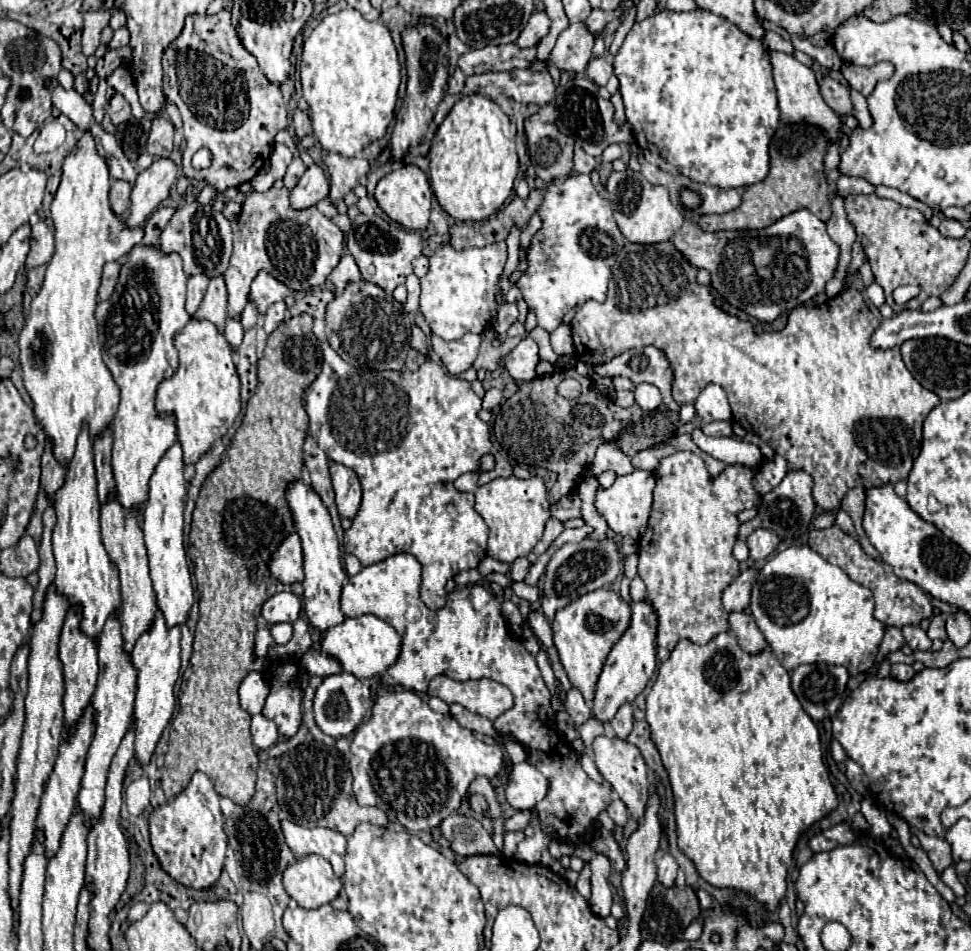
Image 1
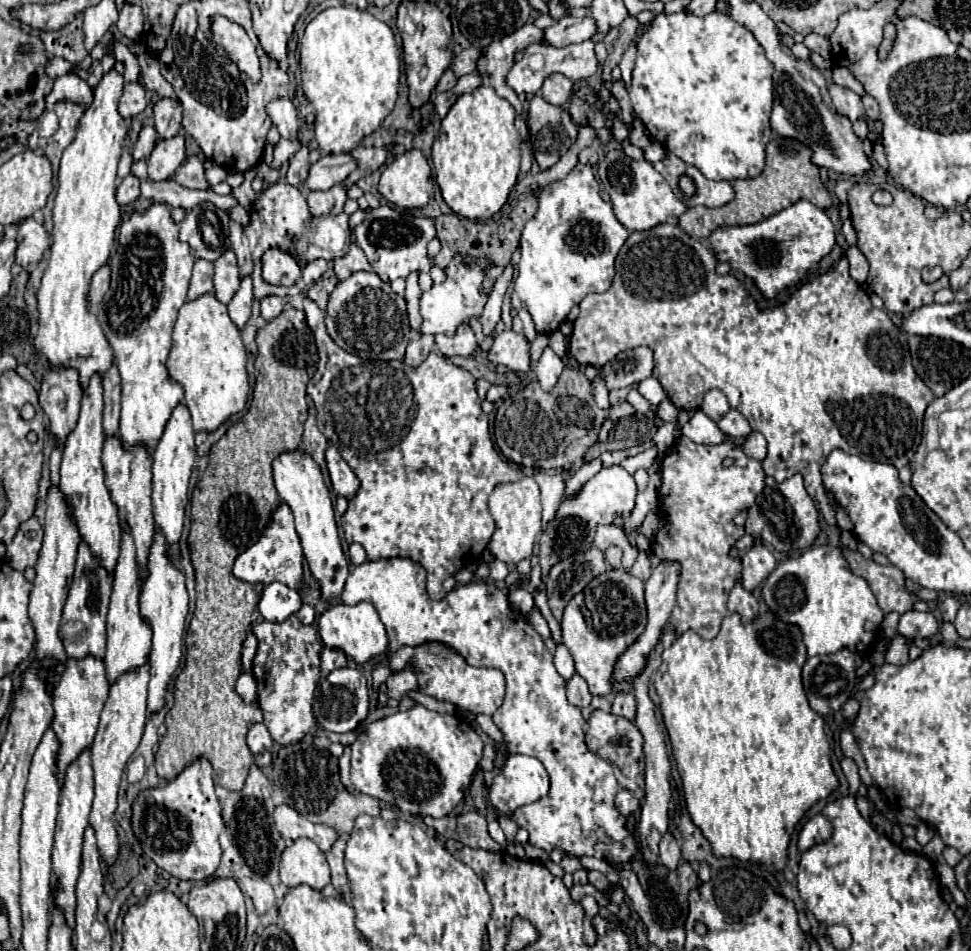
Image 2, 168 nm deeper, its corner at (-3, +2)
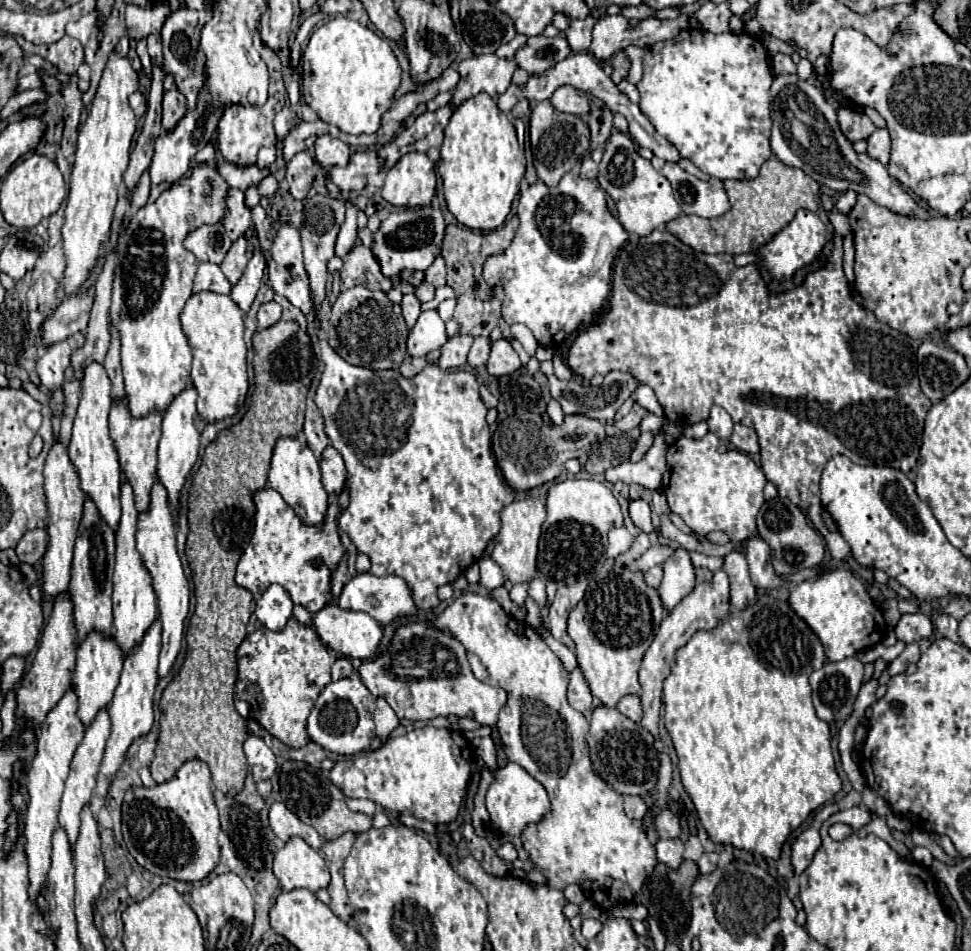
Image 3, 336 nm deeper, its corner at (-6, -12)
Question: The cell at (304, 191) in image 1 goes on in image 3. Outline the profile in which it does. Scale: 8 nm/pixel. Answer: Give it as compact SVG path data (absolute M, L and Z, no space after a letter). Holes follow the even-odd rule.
M357 151L351 155L349 165L345 167L333 167L331 169L331 181L341 191L361 191L367 185L367 177L373 173L379 173L385 167L385 161L379 157L379 153L373 151Z

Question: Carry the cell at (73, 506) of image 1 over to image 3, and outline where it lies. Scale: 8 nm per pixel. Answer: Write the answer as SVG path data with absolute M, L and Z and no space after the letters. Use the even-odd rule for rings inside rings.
M89 363L83 371L81 379L81 397L73 423L73 437L69 441L69 457L79 469L81 489L89 495L99 509L99 515L111 529L117 529L121 517L119 505L119 487L121 487L121 467L117 459L117 449L113 447L113 439L109 437L109 407L111 407L111 381L103 367L103 363Z

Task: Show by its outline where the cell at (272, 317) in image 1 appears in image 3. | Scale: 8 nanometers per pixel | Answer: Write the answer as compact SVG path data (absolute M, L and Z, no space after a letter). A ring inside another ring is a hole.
M269 301L269 303L263 303L263 305L259 307L259 313L257 313L259 327L271 327L271 325L275 325L279 319L281 319L281 305L279 305L279 303Z

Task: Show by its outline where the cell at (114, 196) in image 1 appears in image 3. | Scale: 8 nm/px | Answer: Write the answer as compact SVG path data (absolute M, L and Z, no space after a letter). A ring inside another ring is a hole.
M145 171L141 175L141 181L135 187L135 193L133 193L133 199L131 199L131 207L139 209L139 207L143 207L147 203L147 199L149 199L149 187L151 187L151 183L149 183L149 171Z

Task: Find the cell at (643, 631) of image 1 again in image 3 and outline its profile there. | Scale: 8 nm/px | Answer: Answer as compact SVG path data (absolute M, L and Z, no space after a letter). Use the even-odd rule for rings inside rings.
M677 547L673 555L663 563L663 581L659 585L659 595L663 601L665 611L669 613L683 597L687 597L697 579L695 579L695 567L691 563L689 551L683 547Z

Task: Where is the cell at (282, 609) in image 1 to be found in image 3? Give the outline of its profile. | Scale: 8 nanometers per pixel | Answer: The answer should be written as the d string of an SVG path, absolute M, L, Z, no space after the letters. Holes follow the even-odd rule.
M269 585L267 591L257 599L255 617L271 631L285 627L287 619L293 615L293 601L281 585Z

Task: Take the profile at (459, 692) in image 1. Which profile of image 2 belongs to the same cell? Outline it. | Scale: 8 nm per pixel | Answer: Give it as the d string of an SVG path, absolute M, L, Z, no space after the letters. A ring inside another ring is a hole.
M426 643L422 647L400 647L398 653L388 661L392 667L392 675L386 681L388 697L402 699L406 691L416 689L426 695L432 695L440 701L450 701L460 709L468 709L472 713L492 715L504 701L504 675L498 669L478 669L470 667L460 655L456 655L450 647L442 643ZM408 665L414 665L414 671L408 671Z

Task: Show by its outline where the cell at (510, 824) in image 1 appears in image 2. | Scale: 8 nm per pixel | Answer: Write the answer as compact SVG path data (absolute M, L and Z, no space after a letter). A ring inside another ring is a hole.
M512 815L500 817L498 823L500 823L500 827L502 827L506 839L508 839L508 841L514 841L514 837L516 837L516 833L518 833L518 825L516 825L516 821L512 819Z

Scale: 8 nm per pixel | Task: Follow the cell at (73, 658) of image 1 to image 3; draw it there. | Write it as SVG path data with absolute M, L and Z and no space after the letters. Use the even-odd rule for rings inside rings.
M85 499L81 527L75 539L73 565L71 565L71 583L69 593L75 605L75 627L77 627L77 645L85 639L91 629L97 629L105 635L111 635L113 629L113 611L111 611L111 577L115 563L115 531L97 515L97 507L91 499Z

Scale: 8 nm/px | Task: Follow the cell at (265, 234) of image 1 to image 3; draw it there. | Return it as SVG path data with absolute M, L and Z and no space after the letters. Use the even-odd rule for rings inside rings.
M351 199L345 201L345 207L347 207L345 221L341 225L341 231L339 231L339 237L337 237L337 245L335 245L335 253L339 257L347 255L349 249L353 247L355 239L357 239L357 213L359 213L359 207Z

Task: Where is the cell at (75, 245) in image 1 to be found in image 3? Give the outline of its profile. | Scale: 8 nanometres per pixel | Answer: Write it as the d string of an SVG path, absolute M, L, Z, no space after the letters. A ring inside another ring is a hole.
M113 51L99 81L97 95L91 103L91 113L79 131L75 165L71 171L65 223L61 227L67 259L65 277L61 283L67 295L75 293L87 281L91 269L97 263L99 247L109 235L113 209L117 203L117 189L129 163L129 147L137 129L137 119L127 99L137 89L139 73L133 69L129 57L123 57L119 51Z

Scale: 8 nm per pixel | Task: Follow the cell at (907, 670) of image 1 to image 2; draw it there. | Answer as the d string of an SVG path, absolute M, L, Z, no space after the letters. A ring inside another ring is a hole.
M896 637L890 641L890 647L886 651L886 663L892 663L892 665L906 665L910 659L908 659L908 645L906 645L906 639L904 637Z

